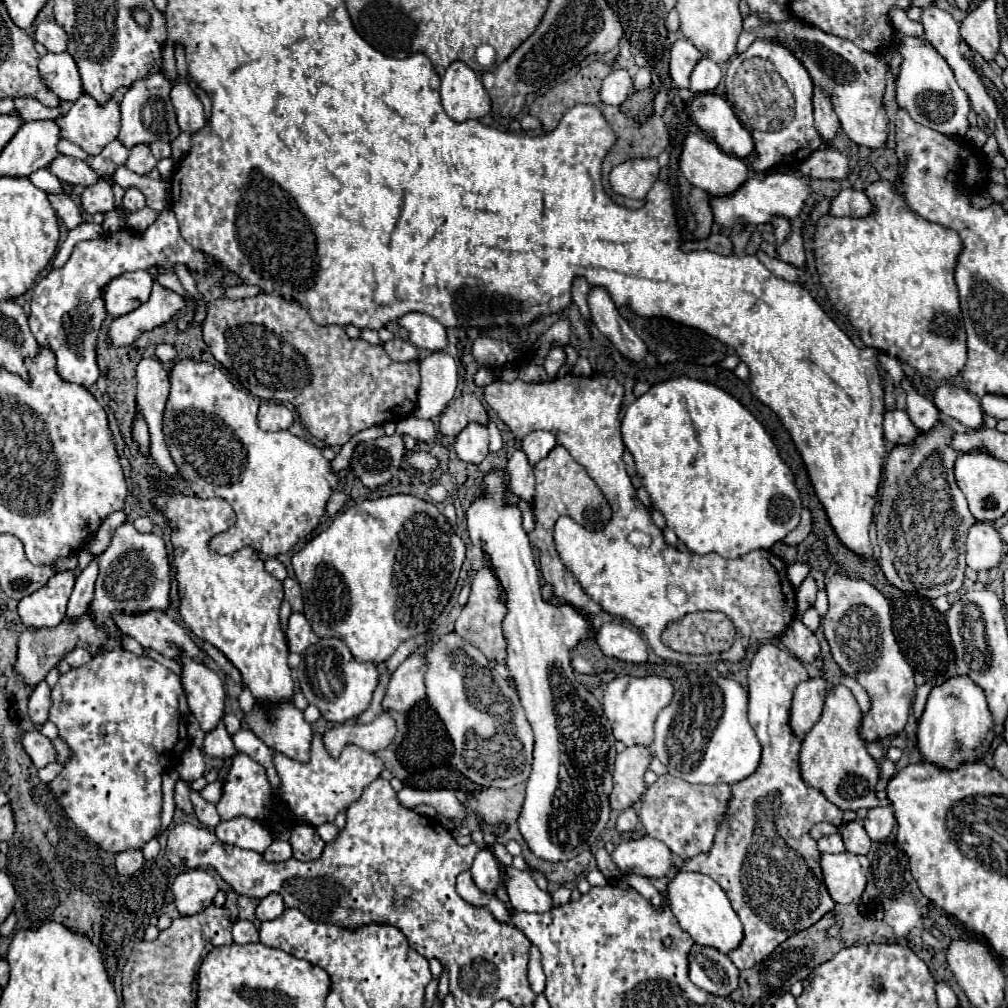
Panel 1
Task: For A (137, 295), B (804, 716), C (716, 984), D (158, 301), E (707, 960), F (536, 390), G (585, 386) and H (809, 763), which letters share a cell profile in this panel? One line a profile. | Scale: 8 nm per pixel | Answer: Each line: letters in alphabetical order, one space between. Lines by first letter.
A
B
C E
D
F G
H

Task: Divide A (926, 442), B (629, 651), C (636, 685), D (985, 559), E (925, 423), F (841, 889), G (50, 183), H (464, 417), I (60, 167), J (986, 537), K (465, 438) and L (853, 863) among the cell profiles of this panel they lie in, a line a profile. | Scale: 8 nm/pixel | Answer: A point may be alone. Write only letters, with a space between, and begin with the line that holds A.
A
B
C
D J
E
F L
G
H
I
K

